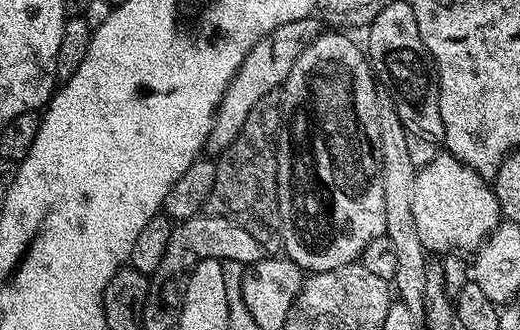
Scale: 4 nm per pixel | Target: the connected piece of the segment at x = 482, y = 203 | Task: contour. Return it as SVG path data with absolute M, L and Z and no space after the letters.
M440 152L428 165L421 167L414 175L414 195L412 196L412 217L416 220L416 233L420 236L420 244L428 252L434 250L438 256L445 256L455 252L469 252L477 251L478 247L485 242L486 238L493 230L498 227L499 222L503 221L502 209L496 200L491 183L485 178L481 178L478 173L472 168L465 166L460 160L456 160L456 156L452 156L449 152Z

